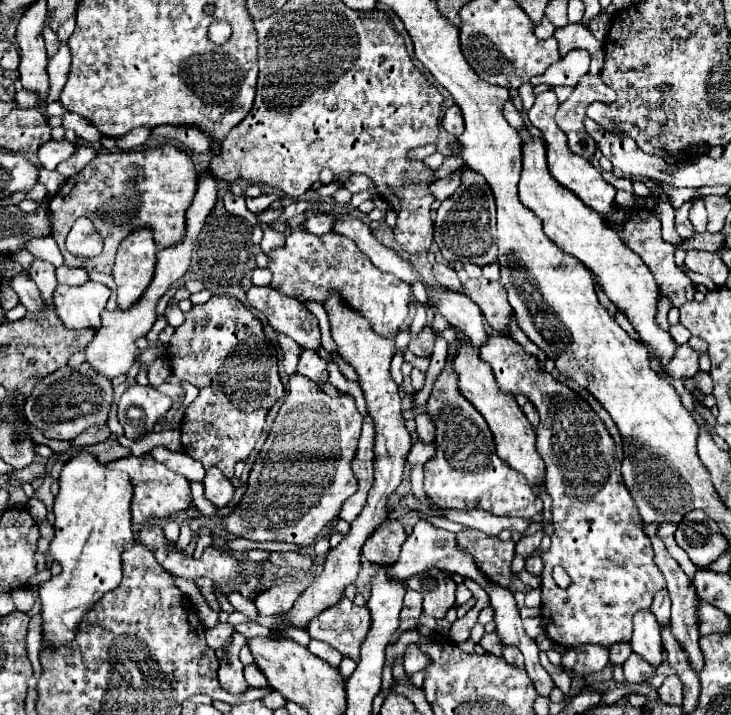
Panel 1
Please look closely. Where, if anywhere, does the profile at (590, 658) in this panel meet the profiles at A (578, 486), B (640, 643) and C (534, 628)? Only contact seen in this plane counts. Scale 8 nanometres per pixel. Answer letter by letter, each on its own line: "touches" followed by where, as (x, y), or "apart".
A: touches (587, 644)
B: apart
C: apart

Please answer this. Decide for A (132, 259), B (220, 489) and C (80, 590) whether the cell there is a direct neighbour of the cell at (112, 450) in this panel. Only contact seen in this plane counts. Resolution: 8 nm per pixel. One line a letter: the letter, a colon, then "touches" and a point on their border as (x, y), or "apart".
A: apart
B: apart
C: touches (95, 455)

